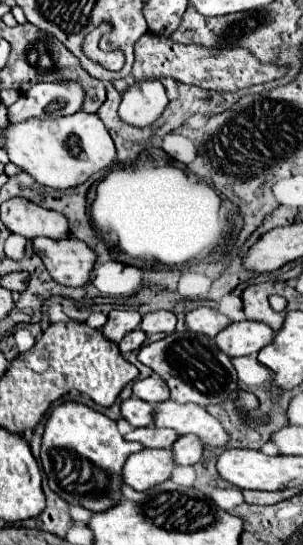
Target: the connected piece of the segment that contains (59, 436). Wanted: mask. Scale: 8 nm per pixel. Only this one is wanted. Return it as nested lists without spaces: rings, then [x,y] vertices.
[[[62,403],[46,421],[40,459],[50,481],[48,485],[56,495],[70,505],[80,505],[92,513],[102,513],[118,505],[122,499],[122,467],[132,453],[142,449],[144,445],[126,441],[116,423],[106,415],[80,403]]]

